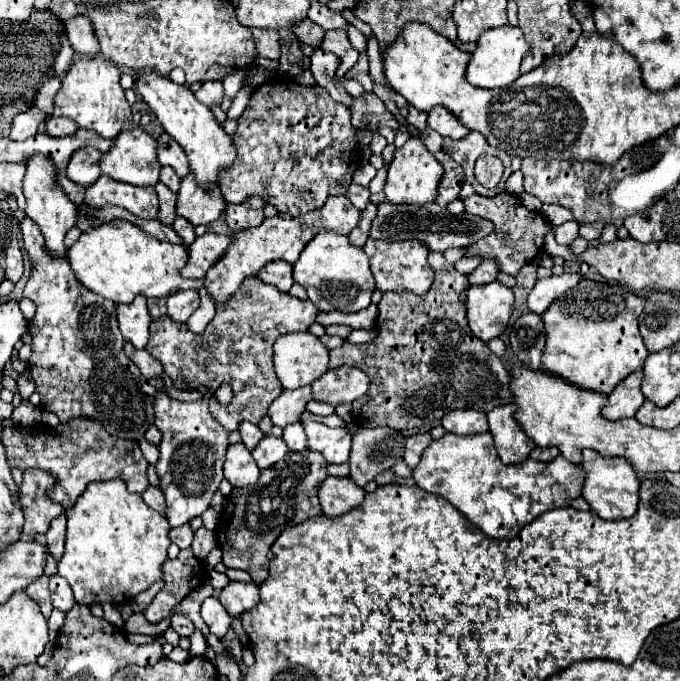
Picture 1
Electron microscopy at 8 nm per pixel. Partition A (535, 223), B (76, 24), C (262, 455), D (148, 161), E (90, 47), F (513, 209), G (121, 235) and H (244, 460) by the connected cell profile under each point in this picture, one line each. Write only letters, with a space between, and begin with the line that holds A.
A F
B E
C
D
G
H

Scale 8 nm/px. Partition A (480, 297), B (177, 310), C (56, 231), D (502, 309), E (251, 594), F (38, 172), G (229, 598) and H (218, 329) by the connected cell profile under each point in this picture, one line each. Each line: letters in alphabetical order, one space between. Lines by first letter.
A D
B
C F
E G
H

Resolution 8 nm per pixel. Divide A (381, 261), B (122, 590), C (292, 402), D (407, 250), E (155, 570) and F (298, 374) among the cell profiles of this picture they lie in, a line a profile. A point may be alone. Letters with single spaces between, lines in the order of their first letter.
A D
B E
C
F

